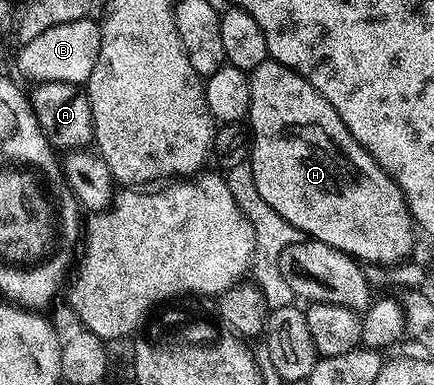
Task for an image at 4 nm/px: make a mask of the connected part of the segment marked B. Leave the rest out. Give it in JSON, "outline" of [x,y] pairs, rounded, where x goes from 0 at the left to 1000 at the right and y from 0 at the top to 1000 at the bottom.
{"outline":[[[203,42],[187,52],[168,52],[159,62],[131,62],[122,73],[104,73],[104,83],[94,83],[94,94],[76,94],[76,104],[51,112],[41,125],[44,130],[44,182],[62,203],[74,203],[74,216],[88,218],[92,213],[157,213],[171,223],[196,218],[205,208],[205,197],[214,187],[214,166],[224,166],[224,135],[233,135],[233,83],[228,81],[230,60],[217,57],[217,44]]]}

